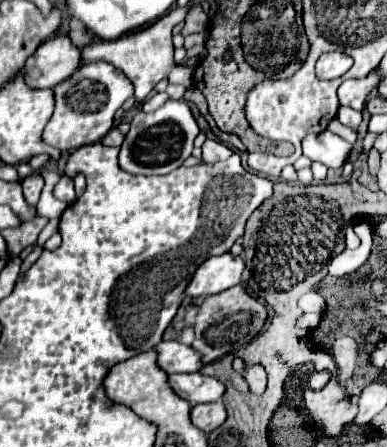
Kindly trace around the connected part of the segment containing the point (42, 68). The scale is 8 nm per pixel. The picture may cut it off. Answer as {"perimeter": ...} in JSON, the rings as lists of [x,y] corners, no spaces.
{"perimeter":[[[52,36],[24,62],[20,74],[30,88],[52,88],[74,68],[78,68],[78,48],[66,36]]]}

